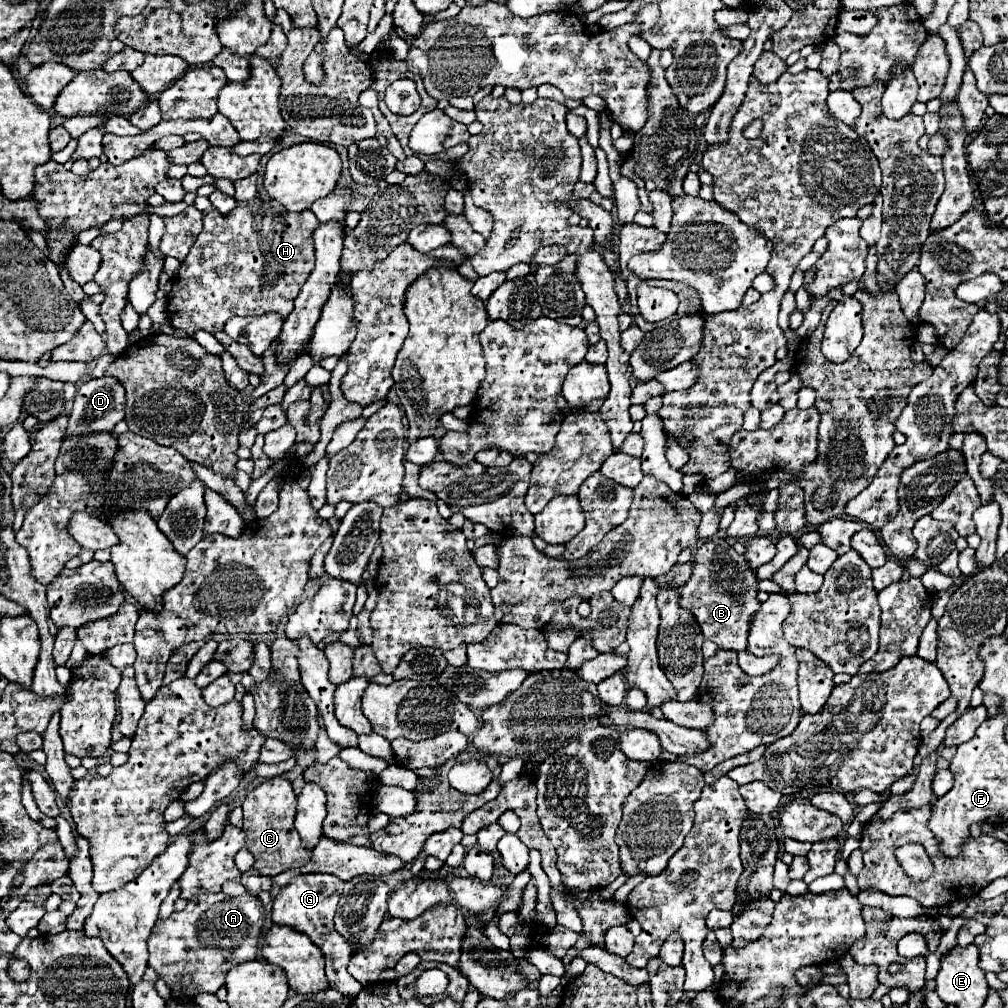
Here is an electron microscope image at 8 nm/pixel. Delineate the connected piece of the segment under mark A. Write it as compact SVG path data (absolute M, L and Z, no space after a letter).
M225 893L215 895L197 895L187 901L187 907L179 913L171 913L169 919L157 921L149 945L149 967L153 967L159 977L169 985L171 999L179 1003L193 1003L193 999L201 993L217 993L219 987L225 985L225 977L231 967L251 961L257 957L259 939L265 925L265 907L259 897L251 893L243 893L239 897L229 897Z

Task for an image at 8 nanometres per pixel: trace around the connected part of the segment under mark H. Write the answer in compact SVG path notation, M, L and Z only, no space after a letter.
M261 197L237 205L227 215L219 213L217 209L205 211L203 231L193 243L187 259L181 263L177 279L173 281L173 289L167 293L167 313L173 329L195 337L199 329L207 333L223 331L223 325L235 315L257 317L277 313L285 319L291 313L293 301L315 263L315 249L311 241L315 225L319 225L319 221L309 209L291 213L279 201L263 201Z

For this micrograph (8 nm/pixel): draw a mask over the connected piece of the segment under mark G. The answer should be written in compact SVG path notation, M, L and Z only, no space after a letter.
M321 873L297 875L291 883L279 889L273 901L271 919L277 925L285 925L299 933L305 933L325 955L325 971L327 971L327 981L331 989L337 989L345 997L353 999L363 989L363 985L347 973L347 961L351 959L351 947L345 943L343 937L339 937L339 933L335 931L335 923L333 923L333 915L335 915L341 891L343 891L343 881L337 877L321 875Z

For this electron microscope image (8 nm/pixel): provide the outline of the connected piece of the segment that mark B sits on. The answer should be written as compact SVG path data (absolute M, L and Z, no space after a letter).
M725 537L709 539L703 543L693 557L693 575L681 589L681 605L691 609L705 639L717 643L721 649L735 649L739 653L739 667L749 675L763 675L771 671L779 659L755 657L745 653L747 625L759 609L757 599L757 577L743 565L743 557L727 543Z

